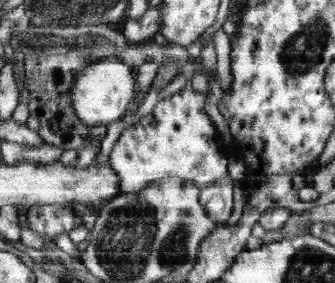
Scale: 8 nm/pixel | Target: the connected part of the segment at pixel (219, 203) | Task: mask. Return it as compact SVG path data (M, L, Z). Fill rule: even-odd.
M225 177L201 191L202 206L205 206L209 217L217 222L217 226L226 226L233 214L233 188L234 180Z

